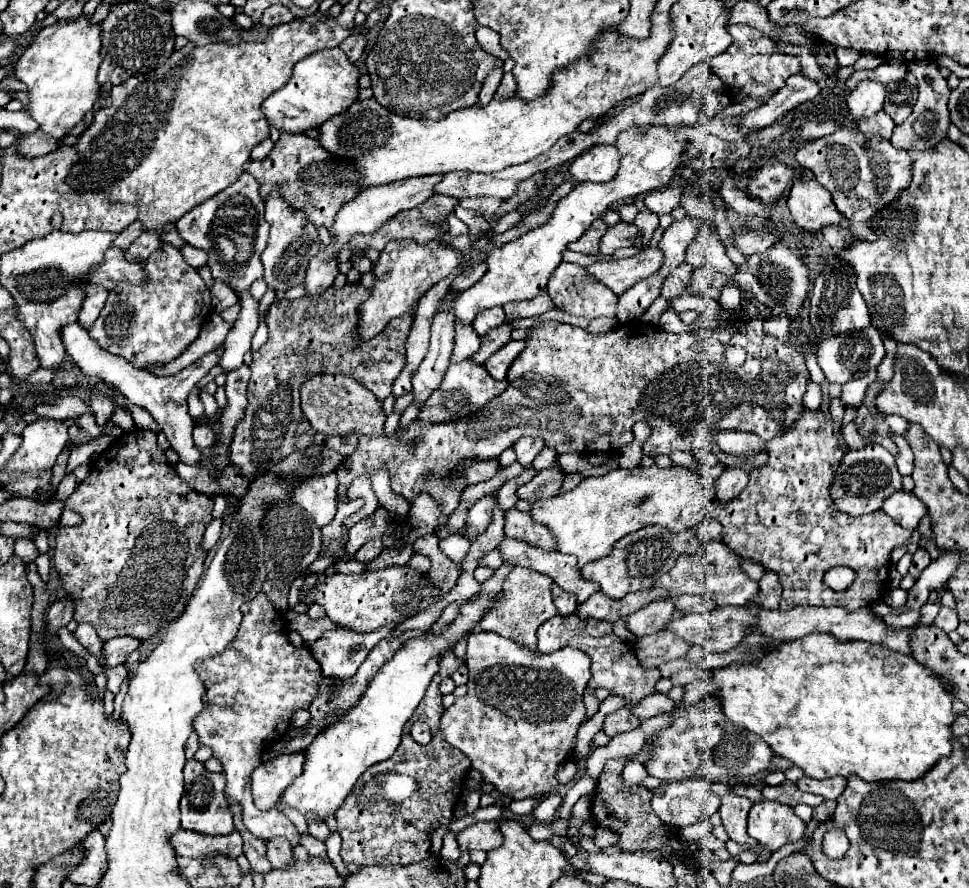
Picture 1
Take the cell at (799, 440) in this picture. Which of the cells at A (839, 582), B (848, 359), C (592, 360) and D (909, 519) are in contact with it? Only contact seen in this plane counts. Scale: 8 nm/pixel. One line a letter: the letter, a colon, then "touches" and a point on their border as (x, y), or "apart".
A: touches (843, 589)
B: apart
C: touches (788, 428)
D: touches (894, 520)

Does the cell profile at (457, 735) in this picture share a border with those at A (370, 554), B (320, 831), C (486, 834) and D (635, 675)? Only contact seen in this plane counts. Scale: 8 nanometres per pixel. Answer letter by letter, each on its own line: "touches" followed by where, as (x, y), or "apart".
A: apart
B: apart
C: apart
D: touches (573, 648)

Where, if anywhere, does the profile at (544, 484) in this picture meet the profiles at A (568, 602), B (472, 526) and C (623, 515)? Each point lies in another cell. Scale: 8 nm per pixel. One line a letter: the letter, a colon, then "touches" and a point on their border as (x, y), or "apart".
A: apart
B: apart
C: touches (545, 498)

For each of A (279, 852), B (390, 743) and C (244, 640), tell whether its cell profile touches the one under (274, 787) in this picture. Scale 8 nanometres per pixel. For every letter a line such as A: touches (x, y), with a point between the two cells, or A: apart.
A: apart
B: touches (294, 780)
C: touches (251, 791)

